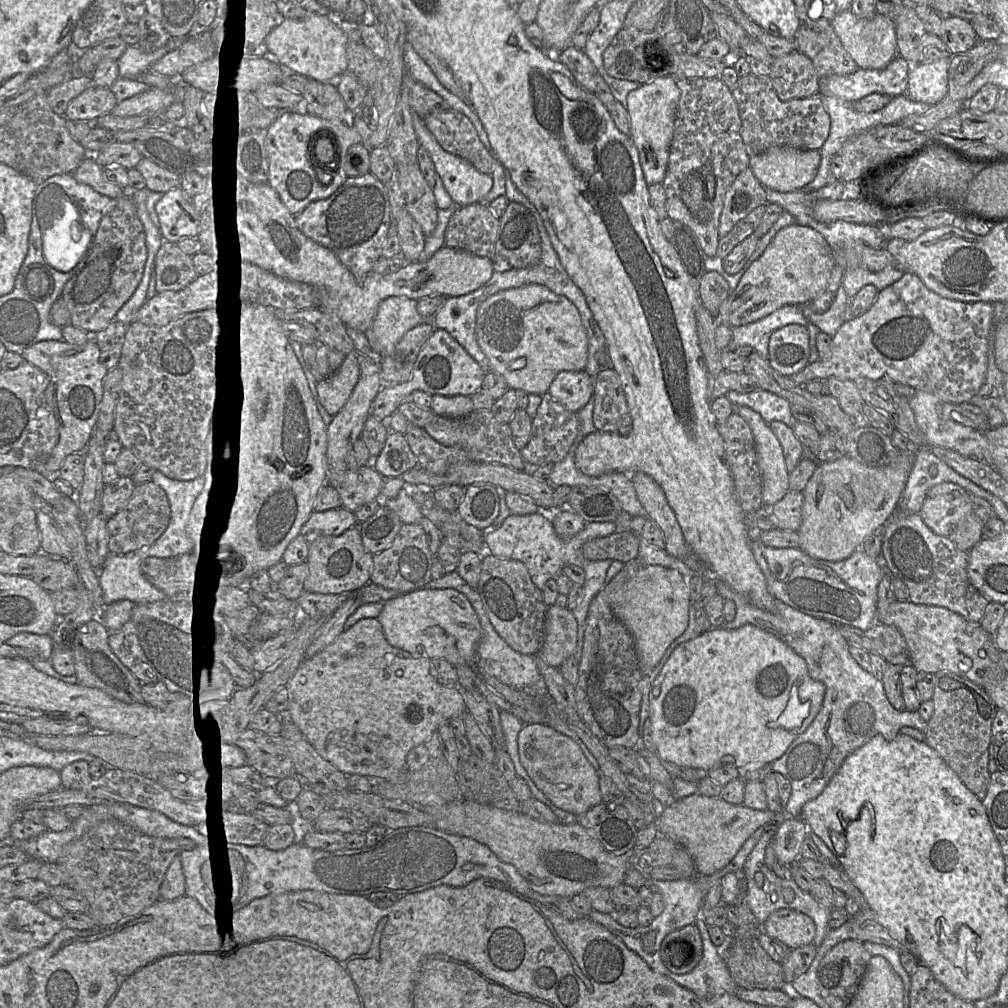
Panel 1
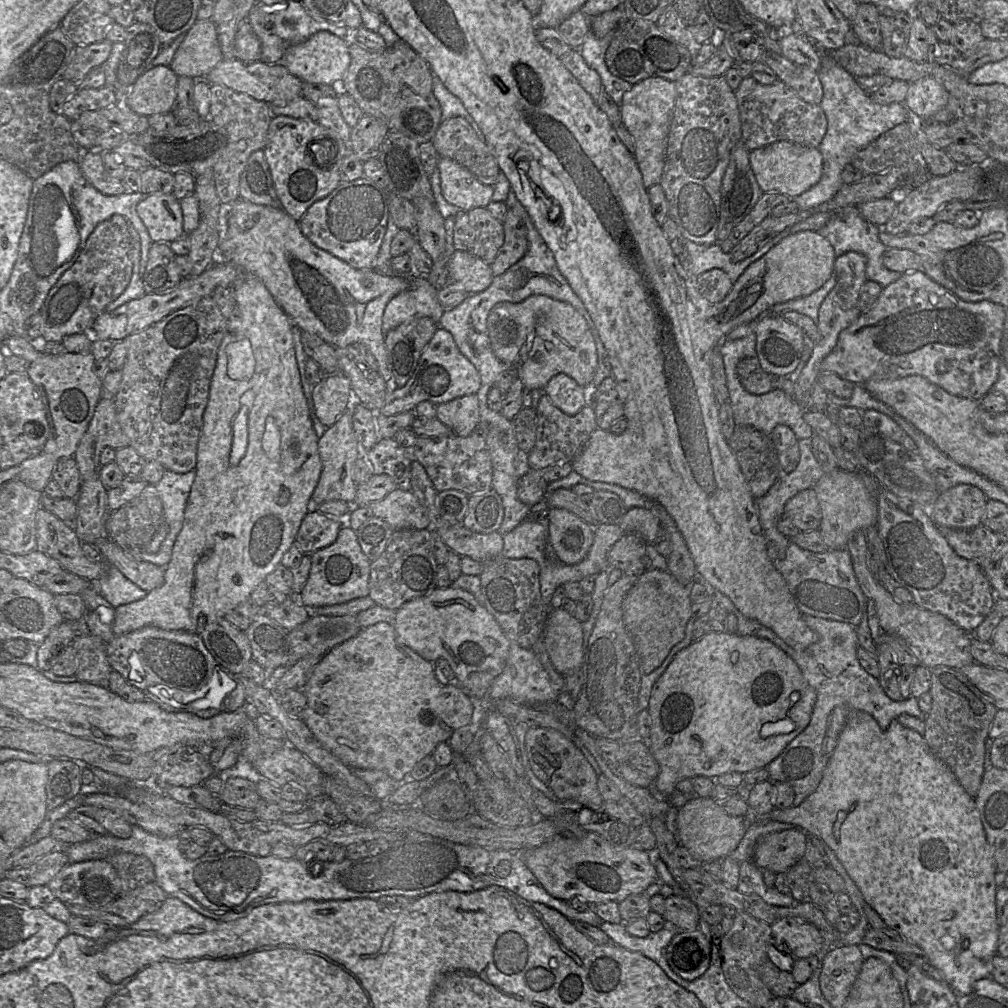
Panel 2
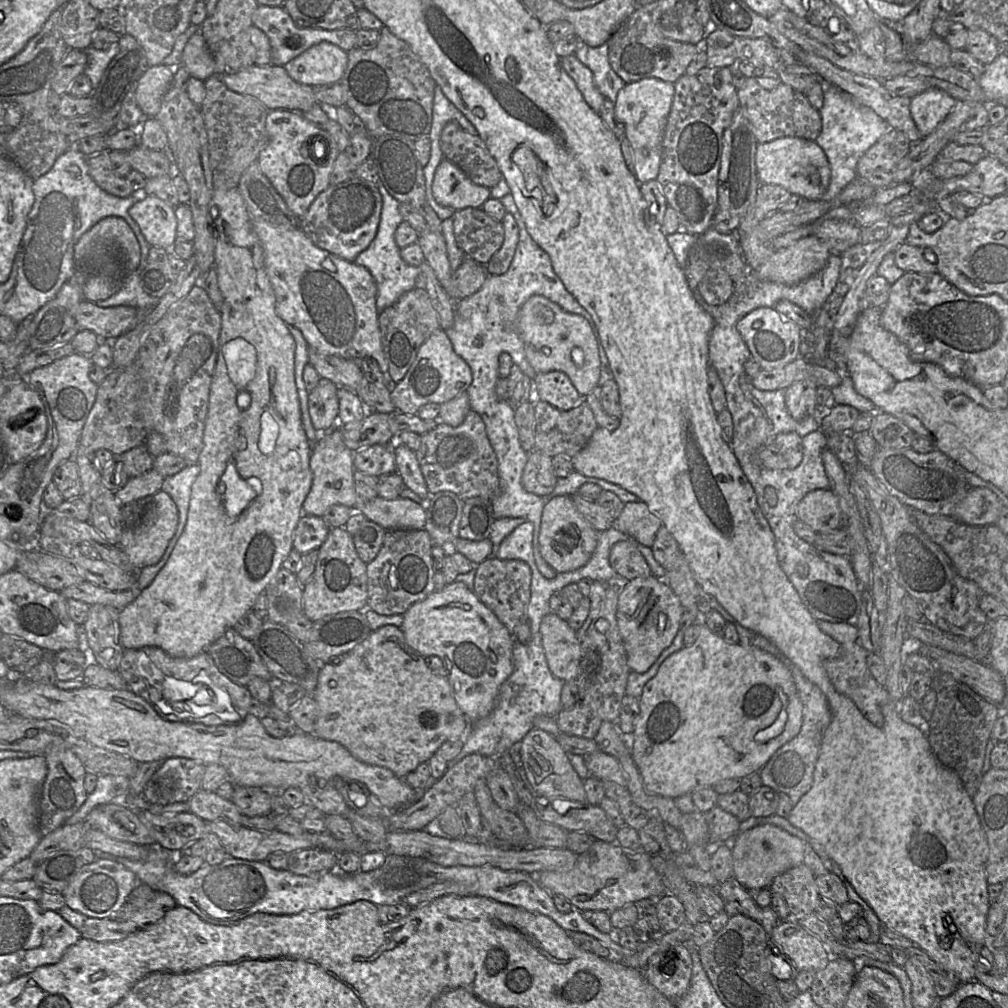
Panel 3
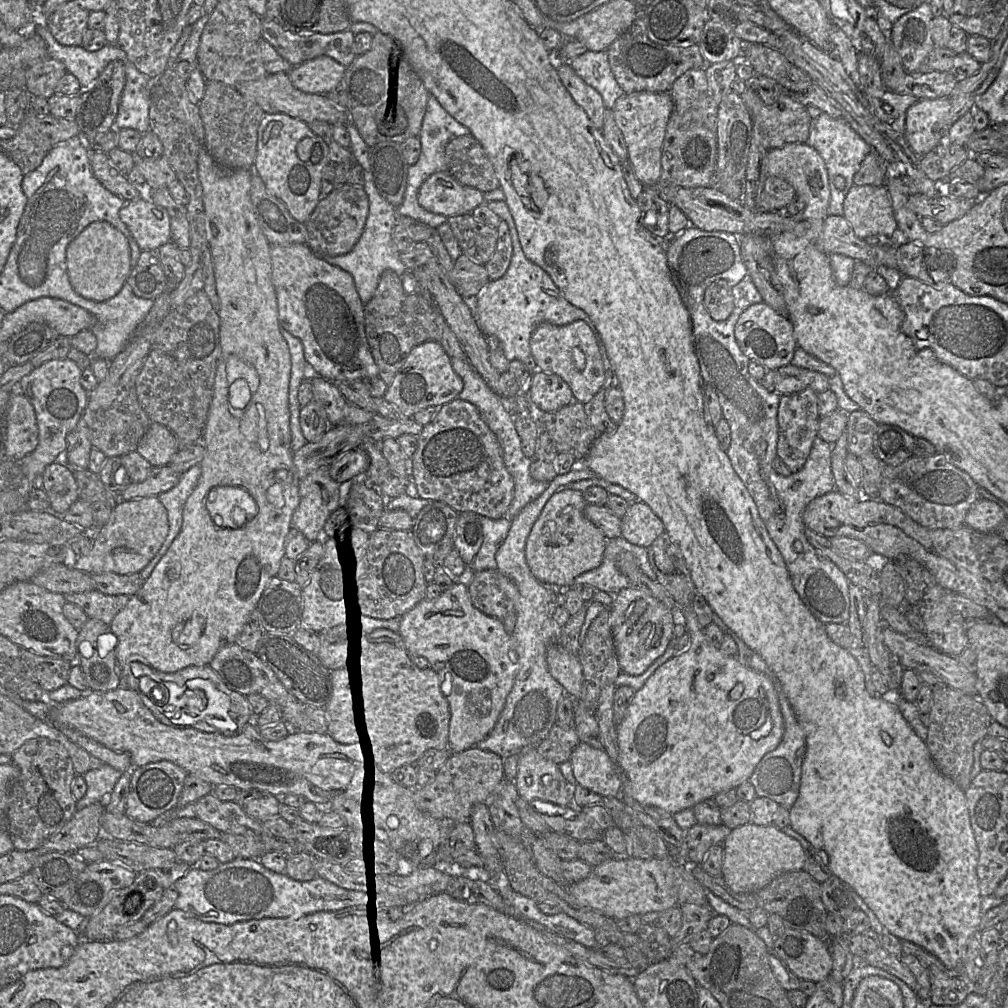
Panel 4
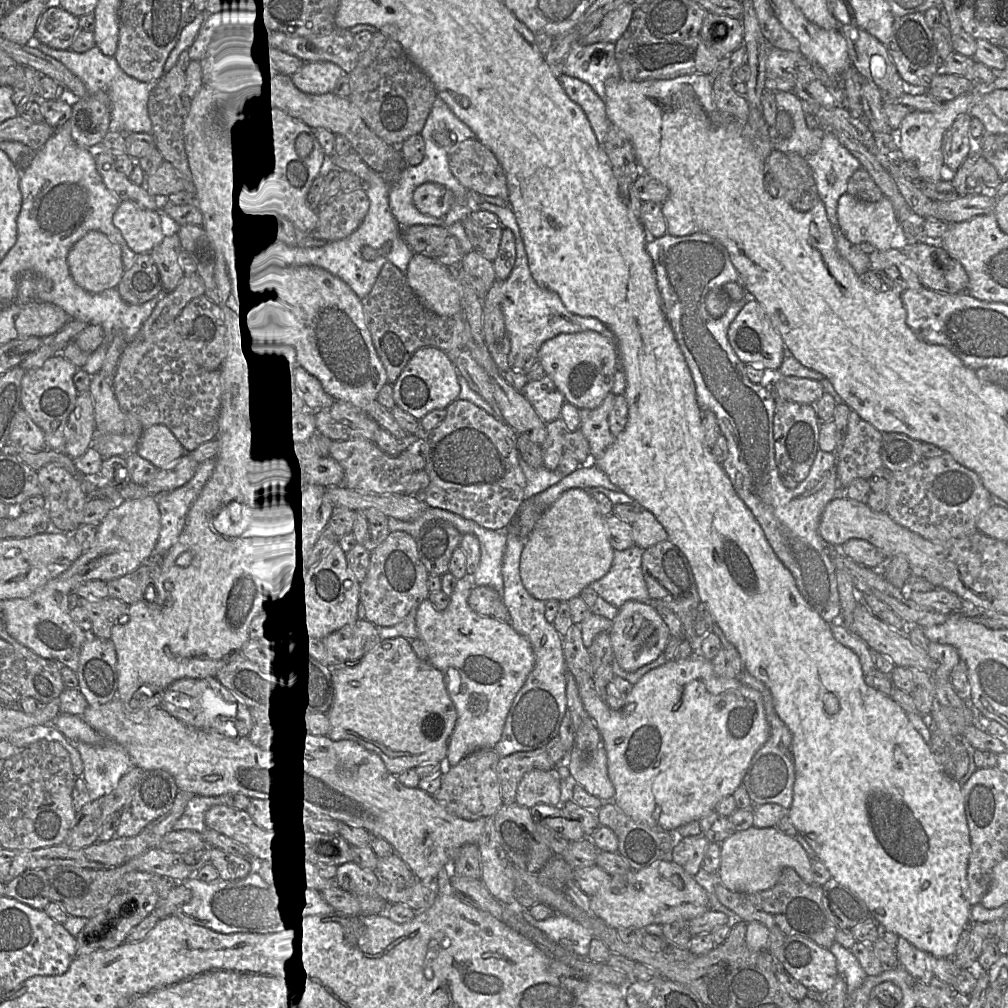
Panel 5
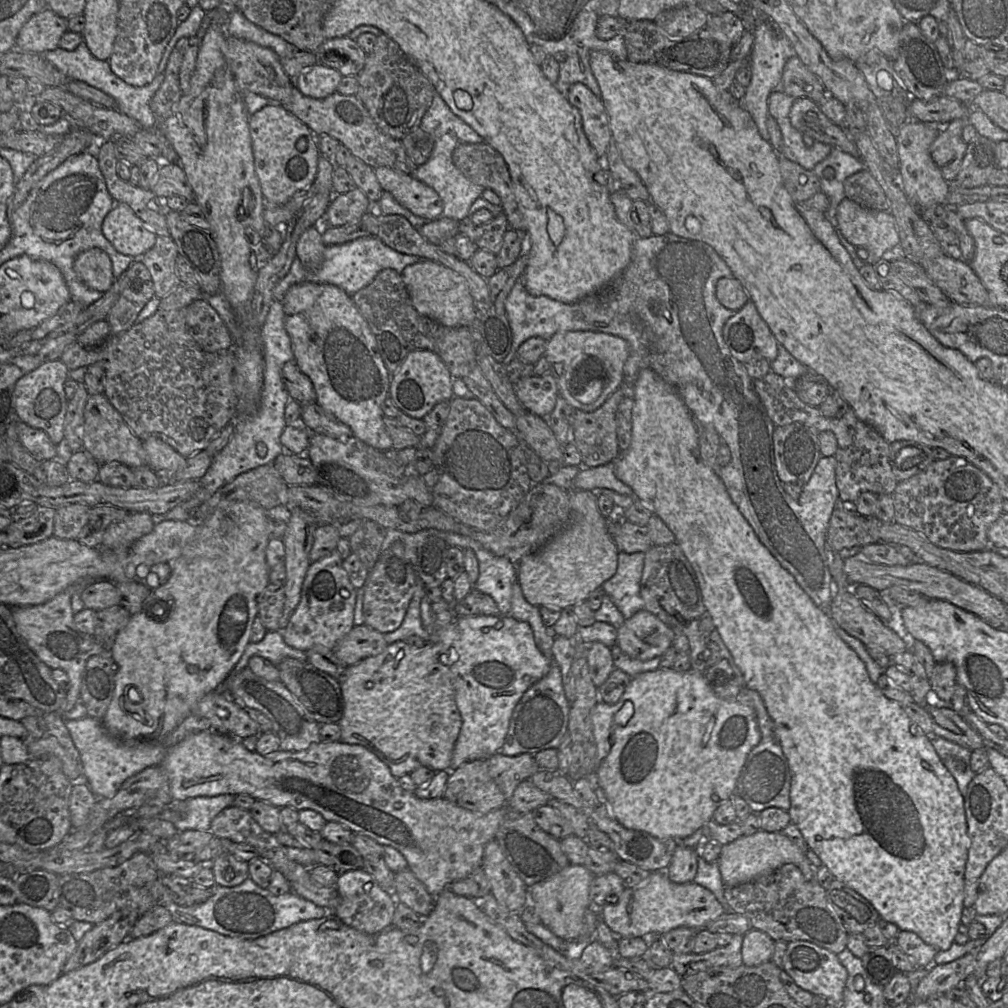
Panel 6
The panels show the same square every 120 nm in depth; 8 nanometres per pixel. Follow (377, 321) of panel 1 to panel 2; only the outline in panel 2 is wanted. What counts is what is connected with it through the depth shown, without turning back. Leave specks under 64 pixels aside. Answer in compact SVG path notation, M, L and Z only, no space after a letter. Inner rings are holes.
M409 277L411 286L394 296L382 316L384 335L402 323L418 317L429 317L438 323L444 308L437 300L437 289L425 277Z

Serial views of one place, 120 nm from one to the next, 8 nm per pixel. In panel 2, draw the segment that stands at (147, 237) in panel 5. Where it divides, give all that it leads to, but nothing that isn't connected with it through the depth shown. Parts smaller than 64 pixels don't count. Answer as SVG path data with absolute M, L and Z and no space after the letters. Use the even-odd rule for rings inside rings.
M173 193L148 195L136 210L153 242L171 243L186 236L180 201Z

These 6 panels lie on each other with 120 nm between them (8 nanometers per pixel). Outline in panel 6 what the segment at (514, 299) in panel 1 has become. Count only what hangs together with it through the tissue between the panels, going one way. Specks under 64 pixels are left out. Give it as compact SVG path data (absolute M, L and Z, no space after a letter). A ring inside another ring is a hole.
M593 331L558 332L547 340L544 357L550 364L550 373L558 386L561 395L572 409L592 412L616 391L624 380L623 366L629 355L629 344L621 337Z

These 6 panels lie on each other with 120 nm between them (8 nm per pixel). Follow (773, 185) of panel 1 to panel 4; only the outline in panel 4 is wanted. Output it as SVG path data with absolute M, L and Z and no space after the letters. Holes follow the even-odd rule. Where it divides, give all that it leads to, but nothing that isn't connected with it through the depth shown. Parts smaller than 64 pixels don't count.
M788 143L778 148L767 150L762 159L762 173L778 176L792 185L796 195L805 202L803 212L791 218L796 222L823 221L828 214L830 200L829 177L825 162L820 154L806 143Z

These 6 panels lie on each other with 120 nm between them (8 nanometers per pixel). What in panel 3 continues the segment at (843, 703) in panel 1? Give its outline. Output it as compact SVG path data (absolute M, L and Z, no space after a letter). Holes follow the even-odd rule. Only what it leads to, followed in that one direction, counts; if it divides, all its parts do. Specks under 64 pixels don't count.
M824 620L816 621L819 629L839 644L838 656L822 662L822 666L834 690L849 699L859 713L865 716L873 725L882 727L884 724L882 706L884 703L892 700L885 687L880 686L875 681L867 668L866 658L869 652L859 644L857 627L847 623L832 623ZM738 622L733 624L736 627L739 644L745 647L760 648L785 664L792 674L798 697L803 706L803 722L799 733L781 746L759 771L763 786L770 787L777 793L786 794L793 807L812 786L815 764L819 756L822 738L831 720L830 707L826 696L820 688L810 682L801 670L787 659L772 642L758 633L744 628Z

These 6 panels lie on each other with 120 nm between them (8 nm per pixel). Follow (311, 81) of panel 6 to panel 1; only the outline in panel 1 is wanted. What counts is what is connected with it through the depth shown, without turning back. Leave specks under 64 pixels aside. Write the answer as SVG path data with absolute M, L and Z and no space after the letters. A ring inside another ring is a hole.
M331 12L328 15L311 14L302 19L286 19L270 32L267 46L273 58L287 72L297 73L309 79L327 83L347 71L347 29L333 18Z

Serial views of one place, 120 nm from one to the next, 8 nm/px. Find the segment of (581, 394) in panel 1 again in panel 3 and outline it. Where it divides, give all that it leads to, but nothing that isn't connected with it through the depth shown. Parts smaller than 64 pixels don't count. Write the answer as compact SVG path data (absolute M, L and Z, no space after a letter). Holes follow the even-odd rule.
M560 371L539 373L533 379L533 384L539 399L559 410L568 411L583 400L570 378Z

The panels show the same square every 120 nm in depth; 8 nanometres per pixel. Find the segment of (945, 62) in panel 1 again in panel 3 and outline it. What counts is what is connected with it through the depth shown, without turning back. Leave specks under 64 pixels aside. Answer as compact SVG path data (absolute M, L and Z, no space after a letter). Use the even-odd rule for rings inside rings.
M931 87L911 98L910 113L922 138L932 133L951 113L957 101L945 91Z

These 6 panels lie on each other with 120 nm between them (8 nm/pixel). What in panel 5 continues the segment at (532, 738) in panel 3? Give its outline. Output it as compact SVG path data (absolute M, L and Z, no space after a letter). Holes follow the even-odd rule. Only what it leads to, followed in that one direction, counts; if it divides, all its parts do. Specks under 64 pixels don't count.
M556 767L551 770L532 770L519 782L516 803L532 808L538 803L560 806L563 803L561 777Z

